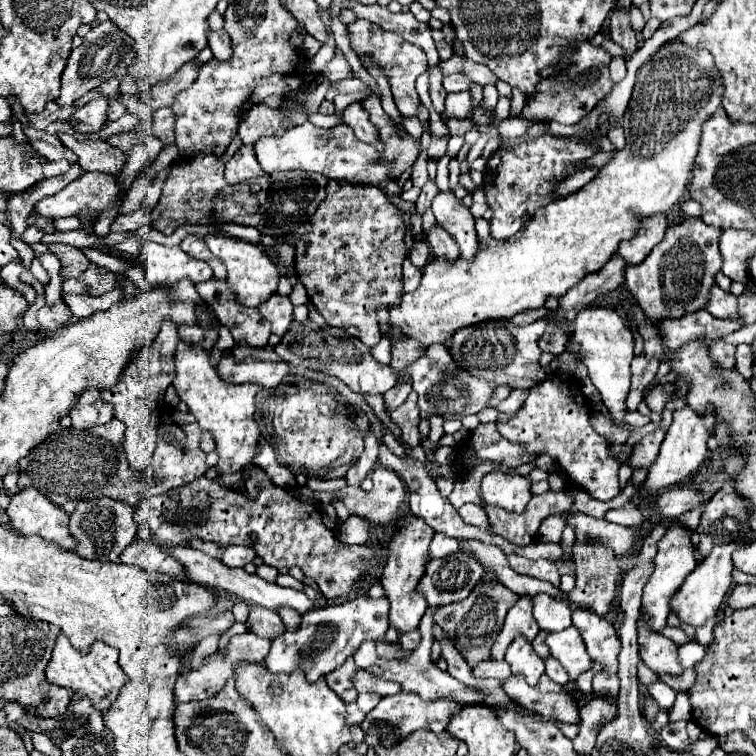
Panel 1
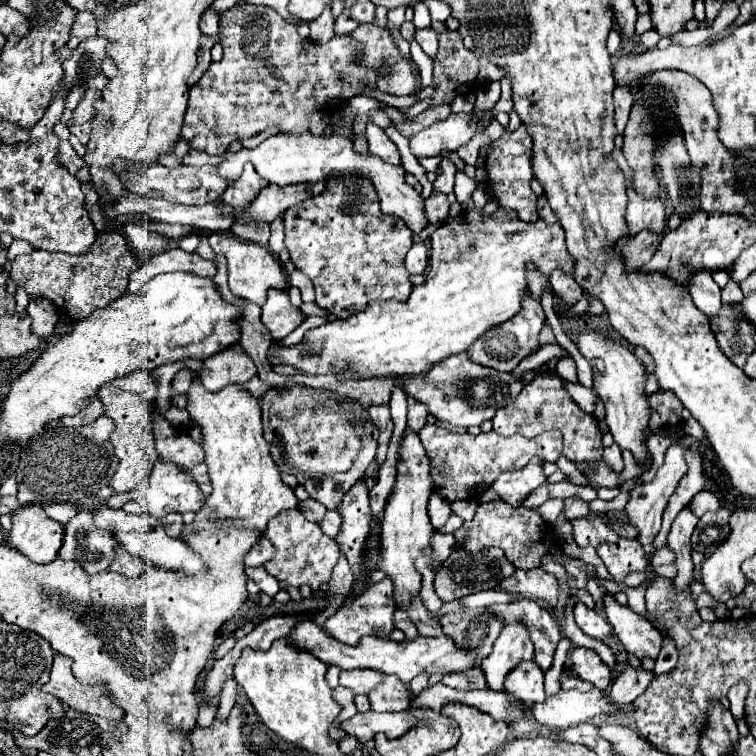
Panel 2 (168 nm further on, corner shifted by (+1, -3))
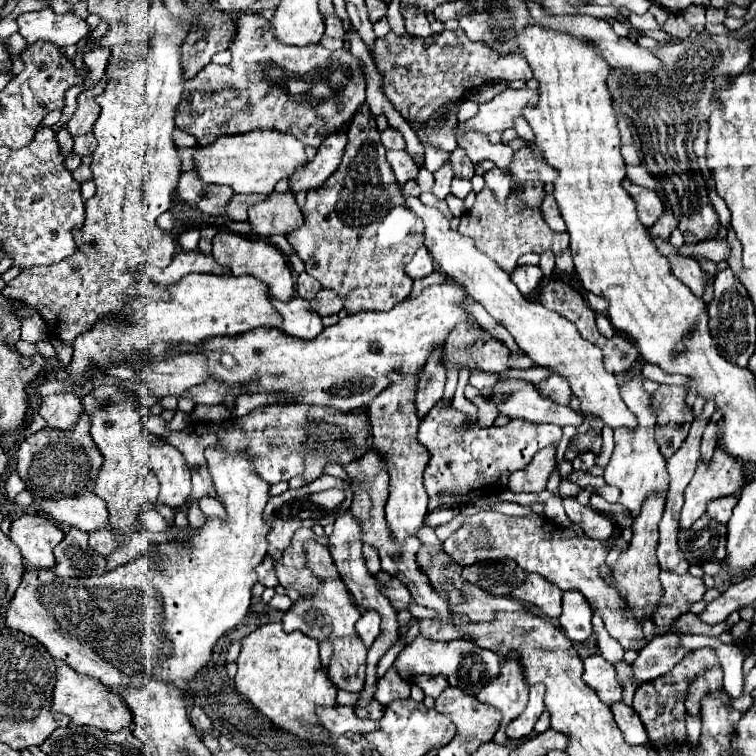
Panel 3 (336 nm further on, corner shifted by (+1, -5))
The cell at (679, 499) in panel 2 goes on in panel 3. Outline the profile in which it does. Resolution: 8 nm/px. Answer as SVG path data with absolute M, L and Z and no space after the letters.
M709 423L705 433L703 433L703 439L701 439L701 457L705 461L711 459L713 449L717 447L717 435L719 435L719 425L717 423Z

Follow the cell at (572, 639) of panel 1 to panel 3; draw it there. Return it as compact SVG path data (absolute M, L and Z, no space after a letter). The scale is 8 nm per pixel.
M589 655L583 659L583 665L585 683L597 691L603 703L611 707L613 703L623 701L623 685L615 677L615 667L611 663L607 663L601 655Z

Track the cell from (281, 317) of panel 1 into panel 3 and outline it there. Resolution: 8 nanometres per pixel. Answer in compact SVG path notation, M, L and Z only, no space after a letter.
M273 299L273 307L283 315L281 331L293 337L301 339L313 339L323 331L321 317L315 309L311 309L311 303L307 299L291 299L289 303Z

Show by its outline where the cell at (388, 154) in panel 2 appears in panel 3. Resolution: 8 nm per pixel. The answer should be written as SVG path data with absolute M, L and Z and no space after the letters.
M387 151L387 161L393 167L397 183L405 185L409 179L417 179L419 167L413 163L413 159L407 155L407 151Z

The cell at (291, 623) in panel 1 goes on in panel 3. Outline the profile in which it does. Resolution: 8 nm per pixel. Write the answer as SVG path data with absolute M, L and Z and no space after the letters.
M265 559L259 567L257 567L257 575L259 575L259 583L263 583L265 587L277 587L277 573L275 573L275 561L273 559Z

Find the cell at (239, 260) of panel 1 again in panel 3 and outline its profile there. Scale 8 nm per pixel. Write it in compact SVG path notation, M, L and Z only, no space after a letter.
M219 231L215 237L213 237L213 251L211 251L213 259L221 265L227 265L231 269L233 275L253 275L257 279L261 279L263 283L269 285L269 291L275 299L279 301L289 301L295 297L295 287L293 287L293 275L291 275L291 269L283 257L283 253L263 241L263 239L249 239L249 237L243 237L243 235L233 235L231 231Z

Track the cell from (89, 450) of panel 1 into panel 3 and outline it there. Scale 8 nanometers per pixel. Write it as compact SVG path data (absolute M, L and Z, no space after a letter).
M81 413L73 429L61 431L61 429L45 427L21 443L17 451L17 473L33 497L59 499L59 497L73 497L93 491L95 477L103 463L103 457L89 435L89 427L91 427L89 415Z

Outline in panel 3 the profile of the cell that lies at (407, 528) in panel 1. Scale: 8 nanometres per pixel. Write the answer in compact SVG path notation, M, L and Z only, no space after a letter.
M389 375L391 385L383 389L369 403L369 419L373 427L373 451L383 459L383 467L389 473L389 499L385 505L385 517L395 541L403 541L407 535L415 535L427 515L427 491L423 487L423 471L431 459L429 449L419 443L417 431L421 417L415 407L417 375Z

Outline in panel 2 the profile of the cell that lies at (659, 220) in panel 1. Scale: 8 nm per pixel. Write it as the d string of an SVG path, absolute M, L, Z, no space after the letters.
M631 187L627 189L627 197L629 197L629 203L625 211L625 221L627 221L629 235L637 235L645 229L649 229L651 233L665 231L667 213L661 199L645 199L637 195Z

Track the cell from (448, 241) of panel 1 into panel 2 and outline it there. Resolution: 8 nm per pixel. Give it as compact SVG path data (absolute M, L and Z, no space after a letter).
M433 191L431 197L425 201L425 211L427 211L427 217L429 217L431 225L447 223L447 219L449 219L449 201L447 201L447 195Z

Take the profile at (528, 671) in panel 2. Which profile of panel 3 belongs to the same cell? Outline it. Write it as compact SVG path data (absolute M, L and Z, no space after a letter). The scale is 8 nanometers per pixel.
M541 685L531 687L527 709L523 711L523 715L519 719L515 719L513 723L509 723L509 727L507 727L507 739L521 741L521 739L527 739L533 733L533 727L535 727L537 719L541 717L543 709L545 709L543 707L543 693L545 693L545 689Z

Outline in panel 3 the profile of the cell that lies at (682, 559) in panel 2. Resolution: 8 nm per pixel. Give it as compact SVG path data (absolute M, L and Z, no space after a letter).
M721 447L715 449L709 463L697 463L695 477L685 489L685 505L681 511L681 529L689 529L703 513L709 501L735 495L745 485L745 467L737 459L729 459Z

